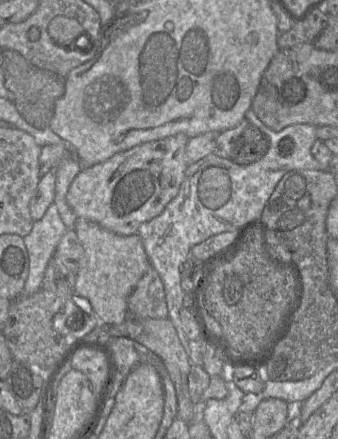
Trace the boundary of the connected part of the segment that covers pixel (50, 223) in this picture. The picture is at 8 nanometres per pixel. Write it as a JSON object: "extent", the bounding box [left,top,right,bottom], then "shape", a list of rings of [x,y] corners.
{"extent":[22,203,66,294],"shape":[[[54,203],[40,220],[34,221],[30,233],[23,237],[29,257],[29,272],[22,294],[32,294],[41,288],[46,267],[66,230]]]}

